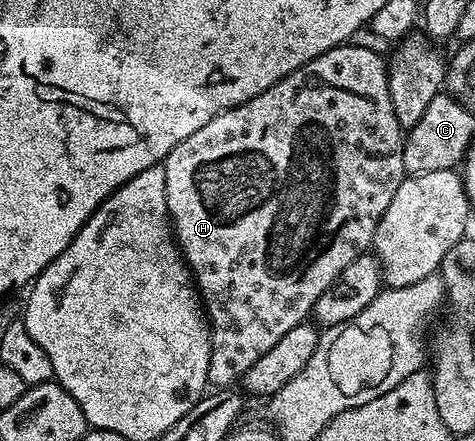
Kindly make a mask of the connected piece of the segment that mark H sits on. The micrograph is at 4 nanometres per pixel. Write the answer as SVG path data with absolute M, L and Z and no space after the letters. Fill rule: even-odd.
M344 44L335 46L329 52L309 60L309 64L297 68L289 76L277 80L277 84L273 84L273 88L265 88L265 92L261 92L261 96L253 96L253 100L235 106L231 110L223 110L217 116L213 116L213 120L209 120L209 124L205 124L205 128L197 128L197 132L193 132L193 136L181 140L181 144L177 144L177 148L173 148L173 152L167 154L162 167L165 172L165 196L169 204L175 241L178 242L180 250L183 251L183 258L192 272L196 286L199 288L199 297L203 299L203 308L207 320L211 324L211 351L209 352L209 376L207 381L212 387L234 387L245 376L245 372L249 372L249 368L253 368L253 364L257 364L257 360L261 360L261 356L265 356L265 352L269 352L269 348L273 348L273 344L277 344L277 340L281 340L281 336L285 336L285 332L289 332L289 328L297 328L297 324L308 321L309 315L314 311L317 304L317 296L321 296L321 292L325 292L325 288L329 288L329 284L333 284L333 280L337 280L337 276L341 276L341 272L345 272L345 268L349 264L353 264L353 260L357 260L357 256L366 254L372 249L371 241L377 232L377 224L381 220L381 216L385 216L385 208L389 208L393 195L397 193L397 188L403 183L405 177L403 168L404 137L403 127L397 124L397 116L393 116L393 100L389 100L389 80L387 79L387 62L384 55L371 52L366 48Z

